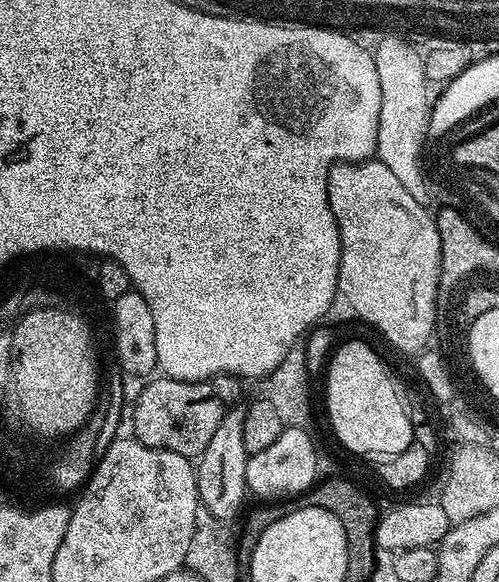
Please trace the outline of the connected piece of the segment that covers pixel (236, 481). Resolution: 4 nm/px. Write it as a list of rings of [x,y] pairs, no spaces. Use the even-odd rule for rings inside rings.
[[[231,408],[226,411],[209,444],[205,444],[203,453],[197,462],[197,481],[199,484],[199,501],[202,509],[212,518],[220,520],[238,519],[244,509],[243,497],[248,497],[245,480],[245,464],[249,457],[245,440],[241,433],[245,429],[243,410]],[[239,509],[240,514],[239,514]],[[239,514],[239,515],[238,515]]]

